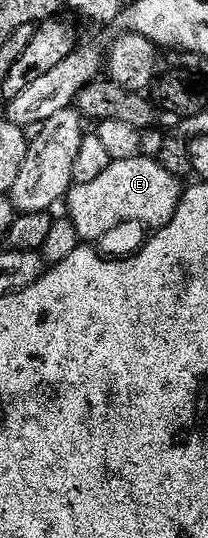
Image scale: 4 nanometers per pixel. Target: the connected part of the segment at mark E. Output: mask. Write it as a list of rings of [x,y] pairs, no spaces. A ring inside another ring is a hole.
[[[155,156],[131,157],[113,161],[106,171],[102,171],[102,175],[98,175],[98,179],[90,183],[73,184],[66,198],[66,217],[72,221],[79,240],[84,243],[96,243],[92,241],[131,221],[149,225],[149,230],[155,231],[174,219],[174,211],[178,211],[180,206],[181,192],[181,178],[170,175],[170,171],[166,171]]]

